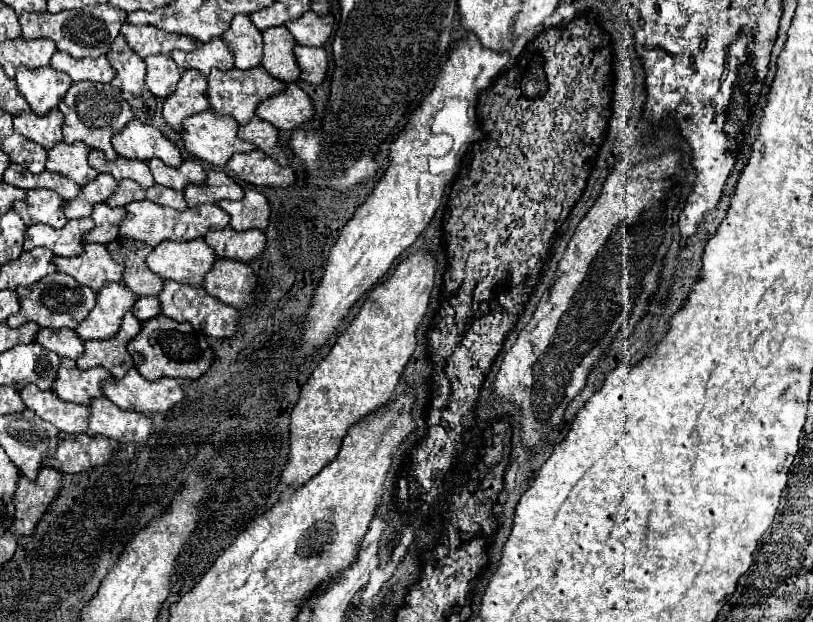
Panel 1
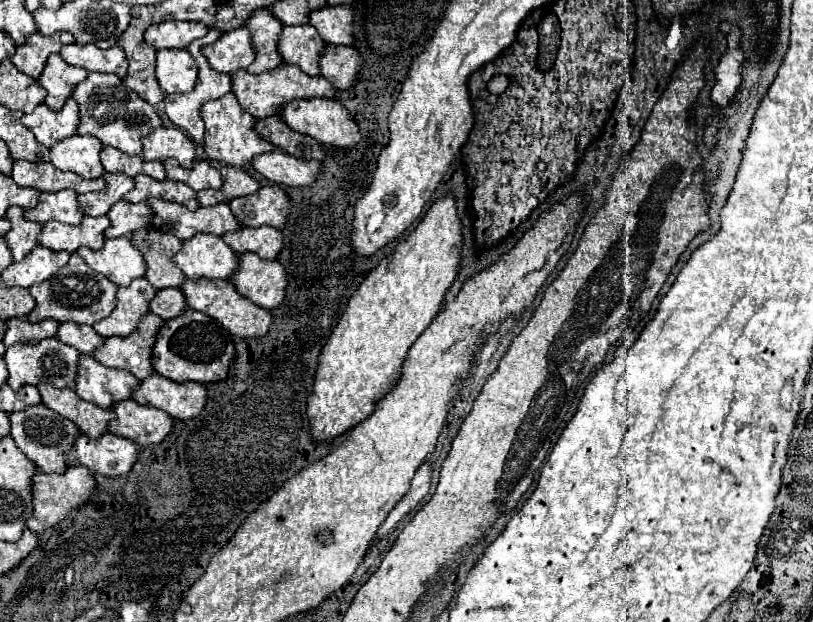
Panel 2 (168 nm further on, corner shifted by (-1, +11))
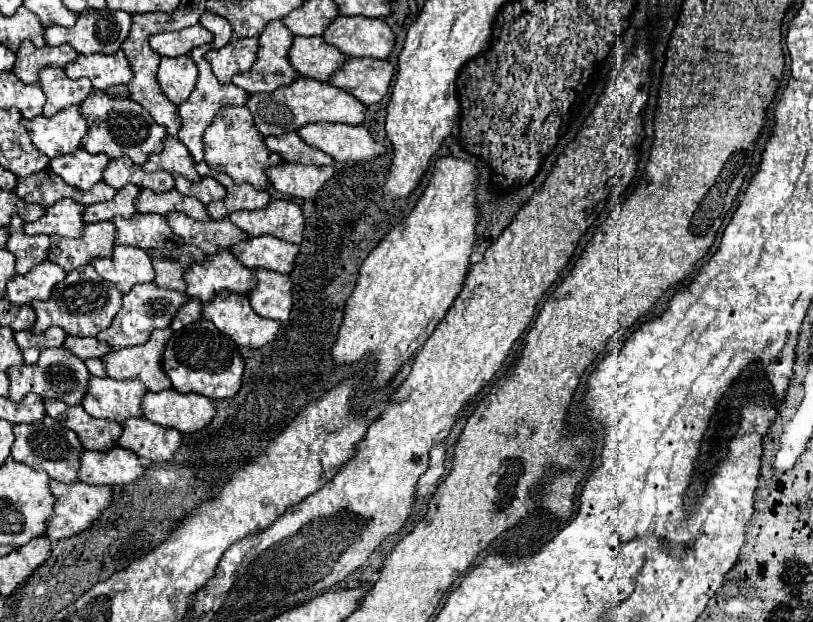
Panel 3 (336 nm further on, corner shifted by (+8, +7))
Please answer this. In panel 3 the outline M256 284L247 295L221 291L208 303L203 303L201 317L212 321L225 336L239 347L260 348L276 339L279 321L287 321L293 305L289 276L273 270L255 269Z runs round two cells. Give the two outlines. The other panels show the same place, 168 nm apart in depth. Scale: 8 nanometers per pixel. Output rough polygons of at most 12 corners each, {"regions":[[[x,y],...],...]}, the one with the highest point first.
{"regions":[[[255,269],[252,309],[287,321],[293,305],[289,276]],[[221,291],[203,303],[212,321],[239,347],[276,339],[279,321],[259,316],[247,295]]]}

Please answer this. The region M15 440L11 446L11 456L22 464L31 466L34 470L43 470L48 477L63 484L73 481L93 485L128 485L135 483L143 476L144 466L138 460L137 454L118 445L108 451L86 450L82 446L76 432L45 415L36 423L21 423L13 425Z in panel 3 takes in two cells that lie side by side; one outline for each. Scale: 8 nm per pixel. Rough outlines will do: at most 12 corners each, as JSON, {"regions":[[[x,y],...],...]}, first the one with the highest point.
{"regions":[[[45,415],[13,425],[11,456],[63,484],[78,481],[76,432]],[[118,445],[83,449],[79,482],[128,485],[143,476],[137,454]]]}

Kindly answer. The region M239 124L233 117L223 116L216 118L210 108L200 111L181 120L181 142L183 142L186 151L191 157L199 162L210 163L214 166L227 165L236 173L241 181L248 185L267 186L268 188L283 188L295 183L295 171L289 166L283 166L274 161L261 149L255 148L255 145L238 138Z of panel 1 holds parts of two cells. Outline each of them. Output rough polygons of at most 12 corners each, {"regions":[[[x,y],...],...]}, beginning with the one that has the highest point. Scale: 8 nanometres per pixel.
{"regions":[[[210,108],[181,120],[181,142],[199,162],[224,166],[255,145],[233,117]],[[261,149],[236,153],[228,169],[248,185],[283,188],[295,171]]]}

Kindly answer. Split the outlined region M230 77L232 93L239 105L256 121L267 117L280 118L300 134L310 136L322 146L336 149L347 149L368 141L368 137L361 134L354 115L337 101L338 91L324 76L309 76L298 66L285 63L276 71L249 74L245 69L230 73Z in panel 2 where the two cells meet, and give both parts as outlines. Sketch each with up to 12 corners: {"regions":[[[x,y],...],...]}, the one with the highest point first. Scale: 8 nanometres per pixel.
{"regions":[[[285,63],[230,73],[232,93],[256,121],[282,119],[293,100],[337,100],[324,76]],[[293,100],[282,120],[322,146],[368,141],[337,100]]]}

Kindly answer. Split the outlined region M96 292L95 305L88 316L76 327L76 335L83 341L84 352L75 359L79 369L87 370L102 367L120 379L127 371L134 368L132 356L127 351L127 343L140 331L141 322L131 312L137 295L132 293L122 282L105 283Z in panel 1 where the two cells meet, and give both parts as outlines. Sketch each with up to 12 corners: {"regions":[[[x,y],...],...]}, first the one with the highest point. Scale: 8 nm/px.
{"regions":[[[105,283],[75,329],[83,342],[116,335],[137,295]],[[131,311],[116,335],[84,341],[79,369],[102,367],[120,379],[134,368],[127,343],[140,331]]]}

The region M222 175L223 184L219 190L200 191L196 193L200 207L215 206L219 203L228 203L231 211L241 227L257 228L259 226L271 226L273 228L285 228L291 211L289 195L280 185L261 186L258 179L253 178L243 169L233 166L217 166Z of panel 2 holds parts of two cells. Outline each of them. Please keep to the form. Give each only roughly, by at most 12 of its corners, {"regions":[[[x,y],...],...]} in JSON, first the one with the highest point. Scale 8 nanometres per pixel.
{"regions":[[[217,166],[219,190],[196,193],[200,207],[229,203],[262,188],[243,169]],[[280,185],[228,203],[241,227],[285,228],[291,211]]]}

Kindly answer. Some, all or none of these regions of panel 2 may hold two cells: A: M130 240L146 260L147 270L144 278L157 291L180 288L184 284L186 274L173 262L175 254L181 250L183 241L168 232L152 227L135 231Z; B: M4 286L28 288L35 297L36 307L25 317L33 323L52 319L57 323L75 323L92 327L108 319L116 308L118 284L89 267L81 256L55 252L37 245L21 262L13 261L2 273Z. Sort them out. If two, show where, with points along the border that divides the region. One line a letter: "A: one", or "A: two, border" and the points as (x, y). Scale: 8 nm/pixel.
A: one
B: two, border (72, 255), (68, 262), (50, 278), (40, 283), (34, 283), (28, 289)

